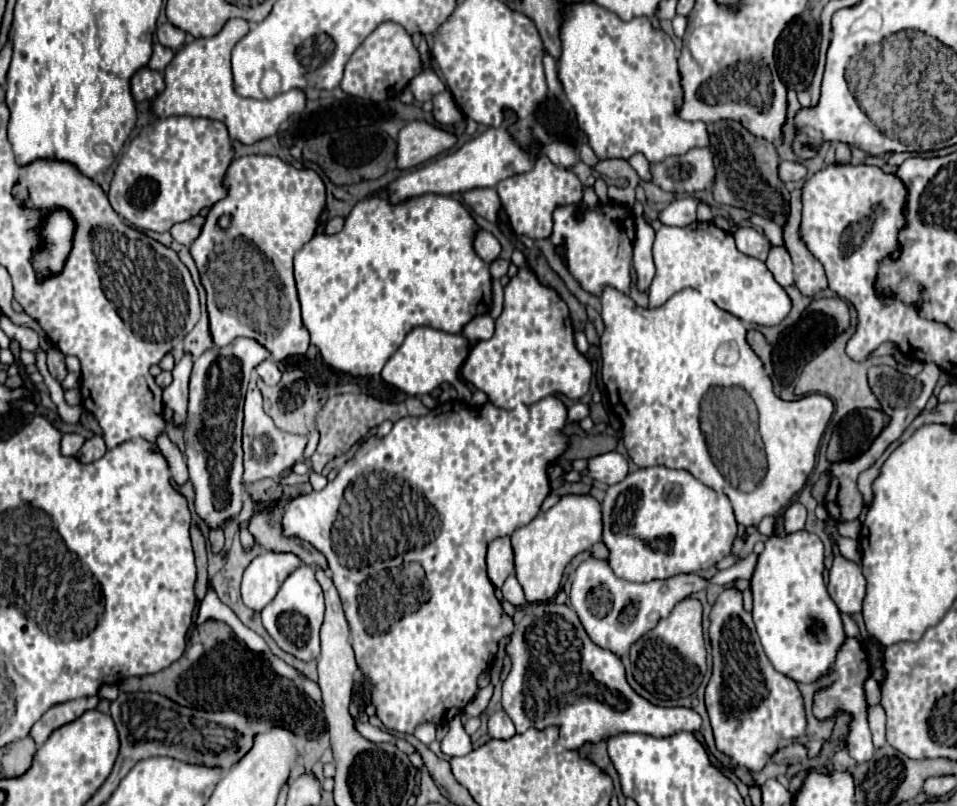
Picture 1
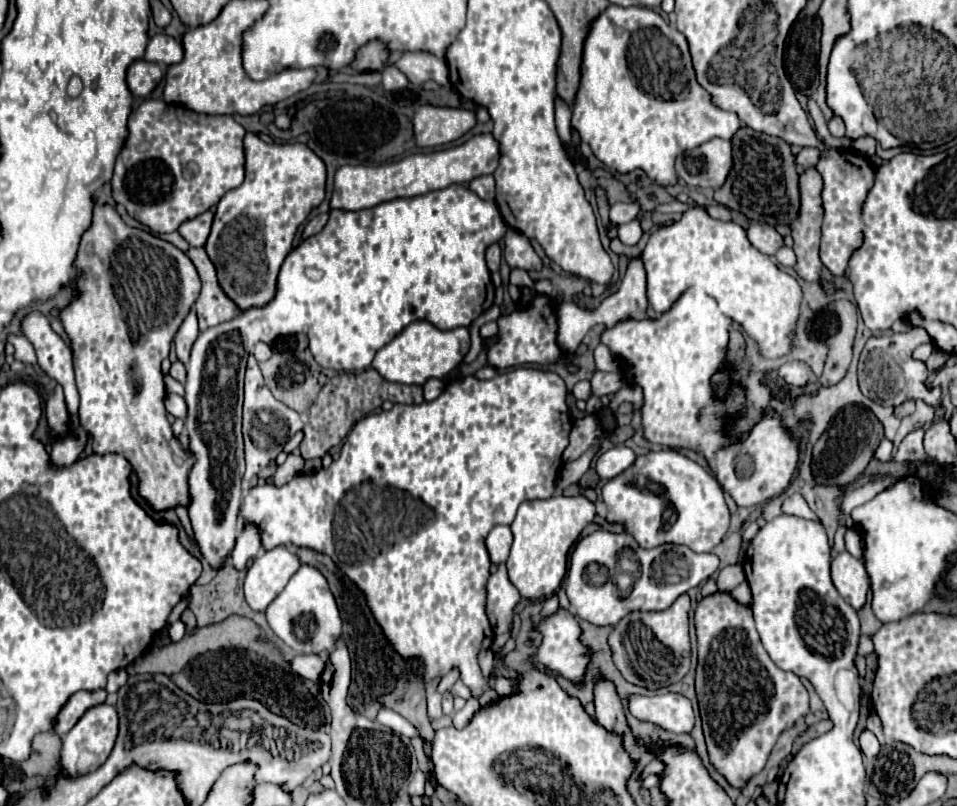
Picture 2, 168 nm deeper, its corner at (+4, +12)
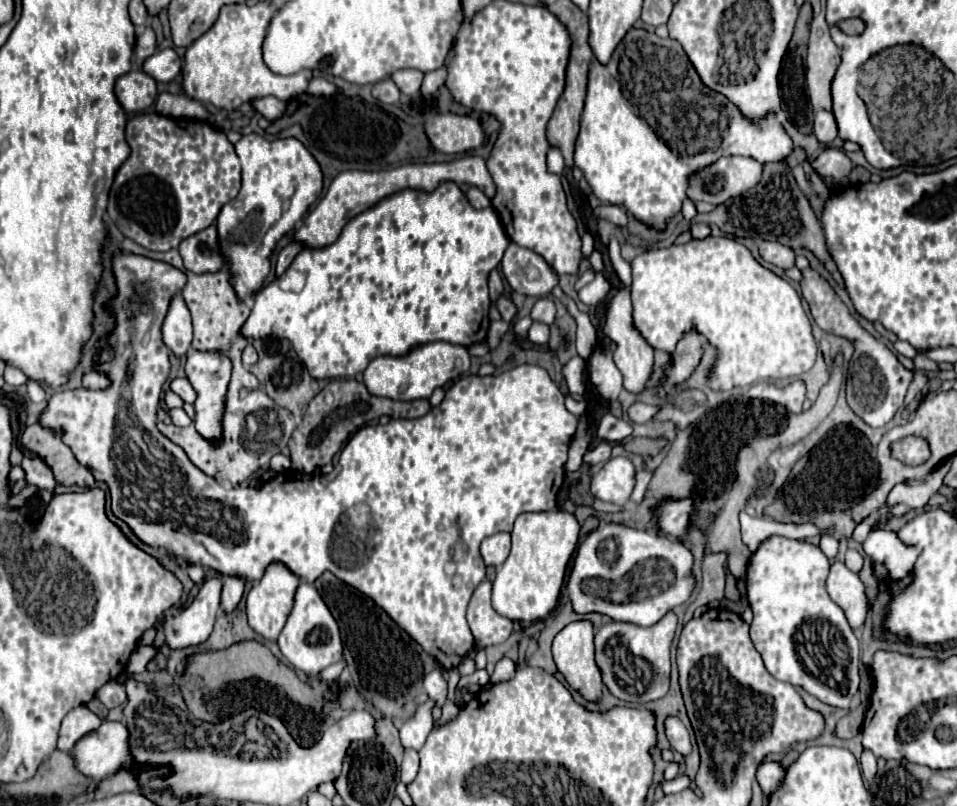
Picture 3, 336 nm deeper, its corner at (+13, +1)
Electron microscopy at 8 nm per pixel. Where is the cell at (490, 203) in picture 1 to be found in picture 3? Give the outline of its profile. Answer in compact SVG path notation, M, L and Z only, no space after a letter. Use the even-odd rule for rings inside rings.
M470 187L470 191L466 193L466 197L468 197L470 205L476 207L476 209L484 209L484 207L490 205L490 199L488 199L488 197L478 189L478 187Z

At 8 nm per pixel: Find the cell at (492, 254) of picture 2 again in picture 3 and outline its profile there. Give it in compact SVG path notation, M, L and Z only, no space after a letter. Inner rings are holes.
M498 271L490 273L490 283L488 285L490 285L490 297L496 303L496 299L504 293L504 283L502 283L502 277L500 277Z

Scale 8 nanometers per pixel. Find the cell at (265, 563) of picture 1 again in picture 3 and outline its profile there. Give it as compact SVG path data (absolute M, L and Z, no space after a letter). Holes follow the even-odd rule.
M272 563L266 569L264 577L258 583L254 583L250 593L246 595L246 615L248 615L250 627L258 635L276 643L276 639L278 639L280 631L284 629L284 623L292 611L292 603L294 603L294 595L296 595L298 585L300 585L300 579L296 575L292 575L292 571L288 571L280 563Z

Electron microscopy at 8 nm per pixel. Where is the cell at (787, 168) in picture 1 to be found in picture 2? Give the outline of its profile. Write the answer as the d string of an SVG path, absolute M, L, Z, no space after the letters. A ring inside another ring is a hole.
M803 148L795 156L795 164L797 166L815 166L817 160L819 160L819 150L817 148Z

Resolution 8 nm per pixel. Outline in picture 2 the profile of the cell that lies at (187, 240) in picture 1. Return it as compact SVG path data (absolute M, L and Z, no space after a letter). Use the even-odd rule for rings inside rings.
M203 212L201 216L195 216L193 220L185 220L185 224L181 224L181 228L177 230L191 246L203 246L209 230L211 230L211 220L213 220L213 212Z

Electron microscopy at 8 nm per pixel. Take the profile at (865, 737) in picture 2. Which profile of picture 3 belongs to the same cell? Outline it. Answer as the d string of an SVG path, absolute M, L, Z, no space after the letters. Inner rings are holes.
M864 751L864 753L862 753L860 765L862 765L862 775L864 775L868 781L872 781L874 775L876 775L876 757L872 755L872 751Z

